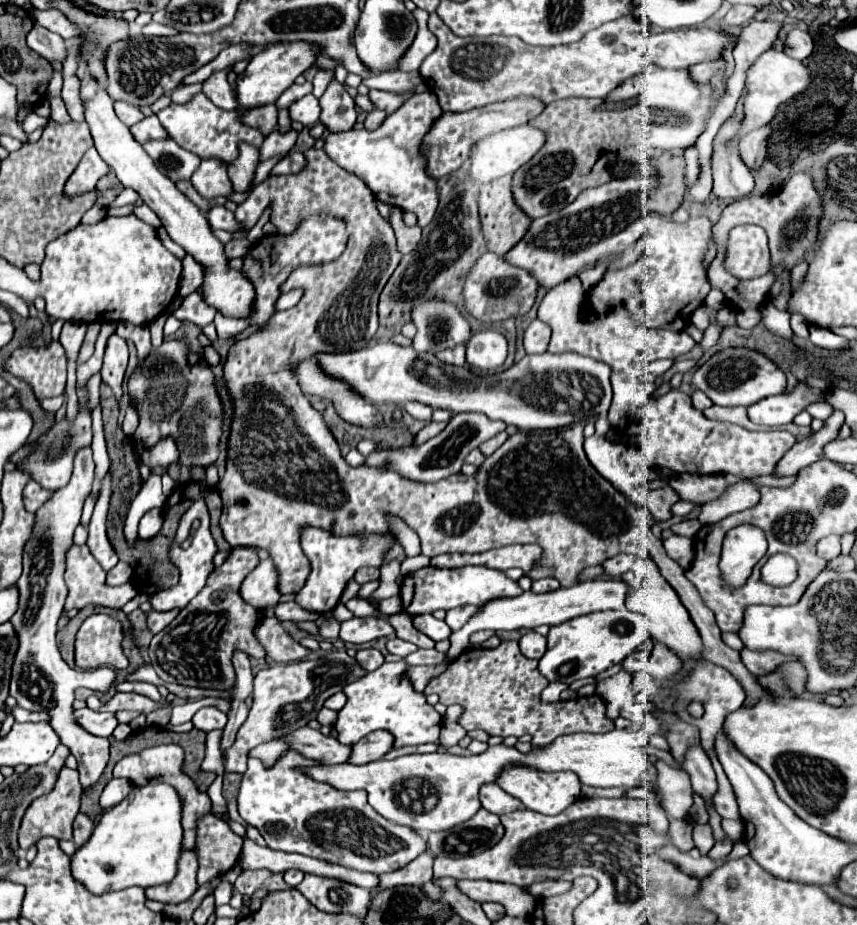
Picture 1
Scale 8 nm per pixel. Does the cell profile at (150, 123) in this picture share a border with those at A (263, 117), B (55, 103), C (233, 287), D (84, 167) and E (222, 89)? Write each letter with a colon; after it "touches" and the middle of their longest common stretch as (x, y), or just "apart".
A: apart
B: apart
C: touches (134, 137)
D: apart
E: apart

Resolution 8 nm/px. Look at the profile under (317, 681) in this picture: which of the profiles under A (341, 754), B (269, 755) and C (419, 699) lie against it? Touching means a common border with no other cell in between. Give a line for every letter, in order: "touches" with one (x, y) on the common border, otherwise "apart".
A: touches (294, 731)
B: touches (261, 744)
C: touches (354, 681)

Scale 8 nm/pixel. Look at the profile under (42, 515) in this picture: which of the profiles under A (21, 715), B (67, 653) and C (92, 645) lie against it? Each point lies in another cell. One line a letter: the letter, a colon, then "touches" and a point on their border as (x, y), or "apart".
A: touches (35, 709)
B: touches (60, 653)
C: touches (97, 667)

